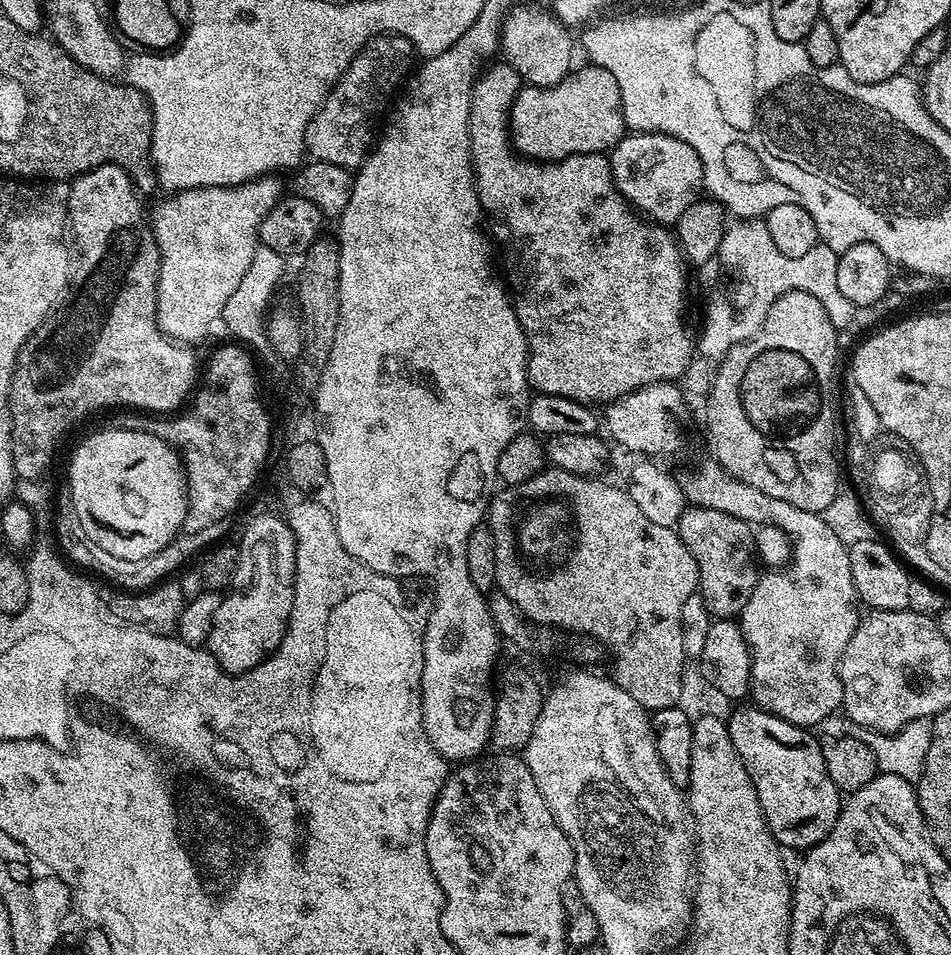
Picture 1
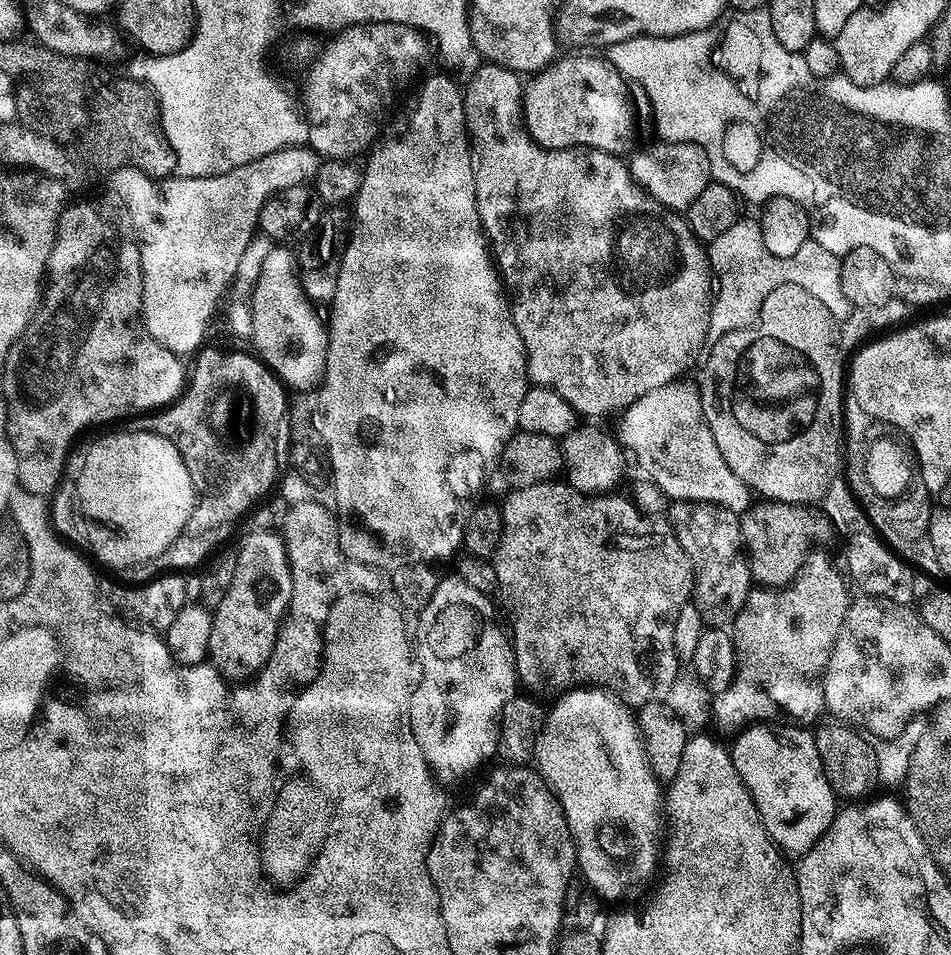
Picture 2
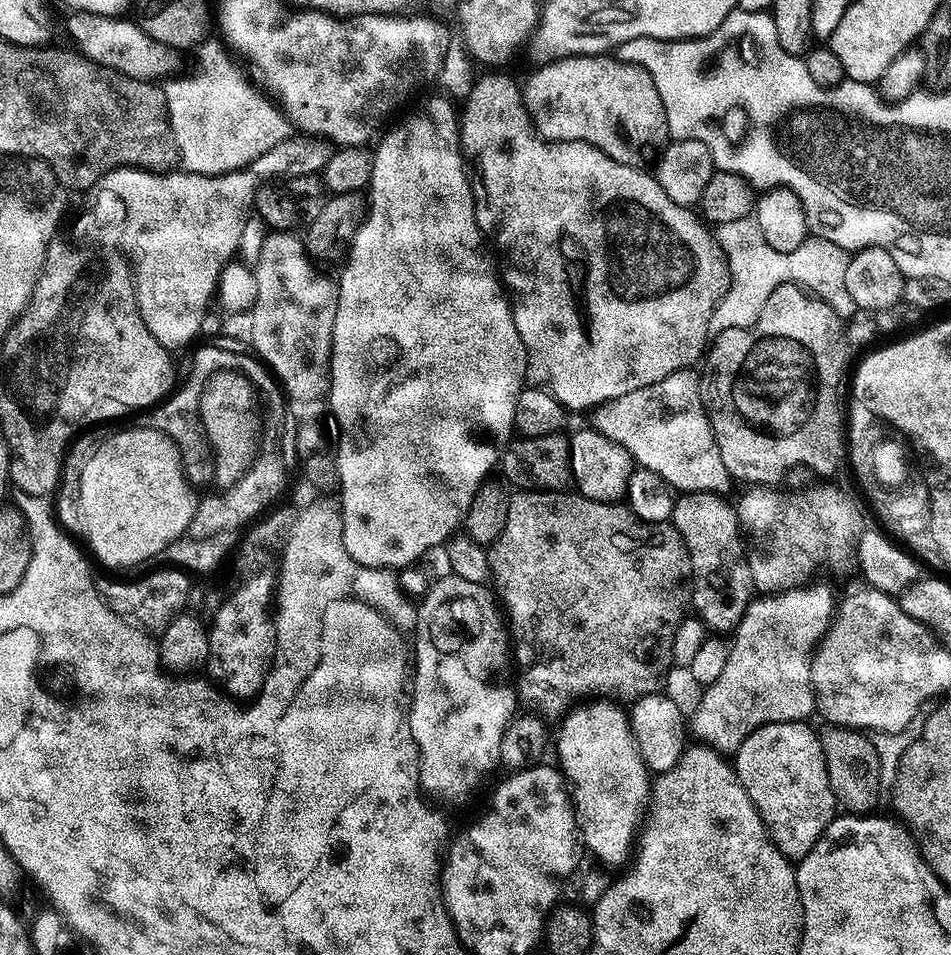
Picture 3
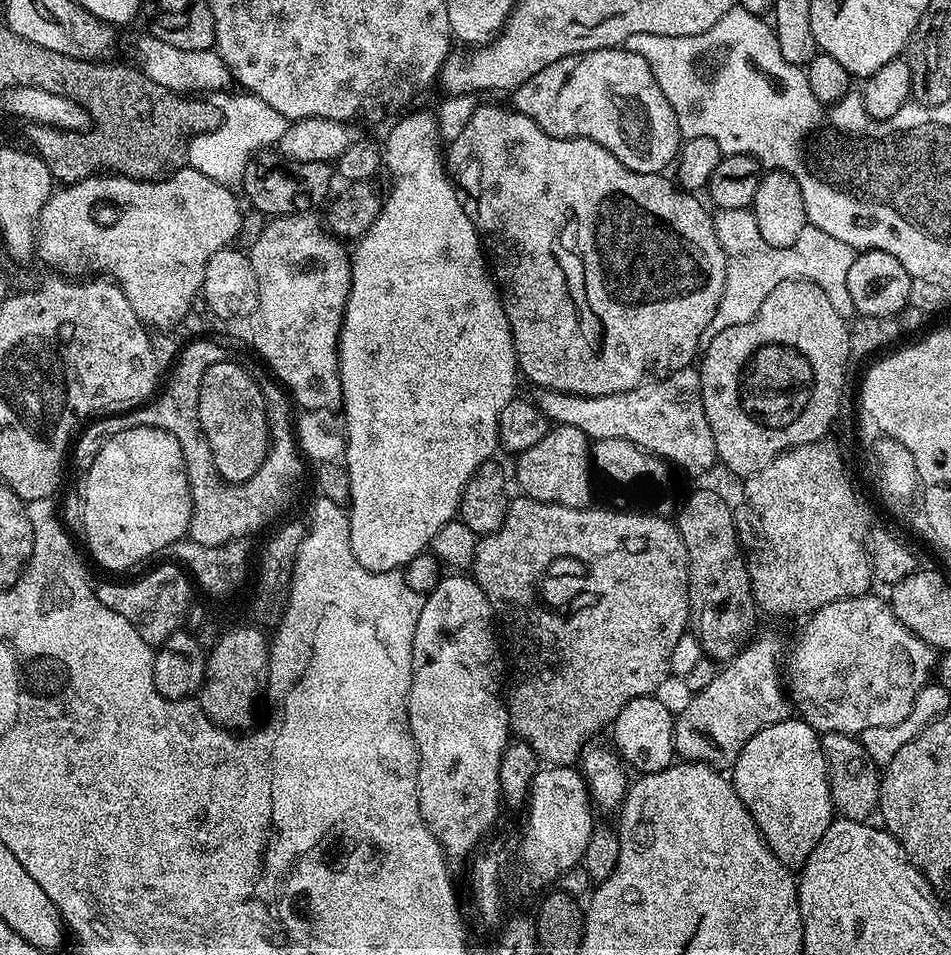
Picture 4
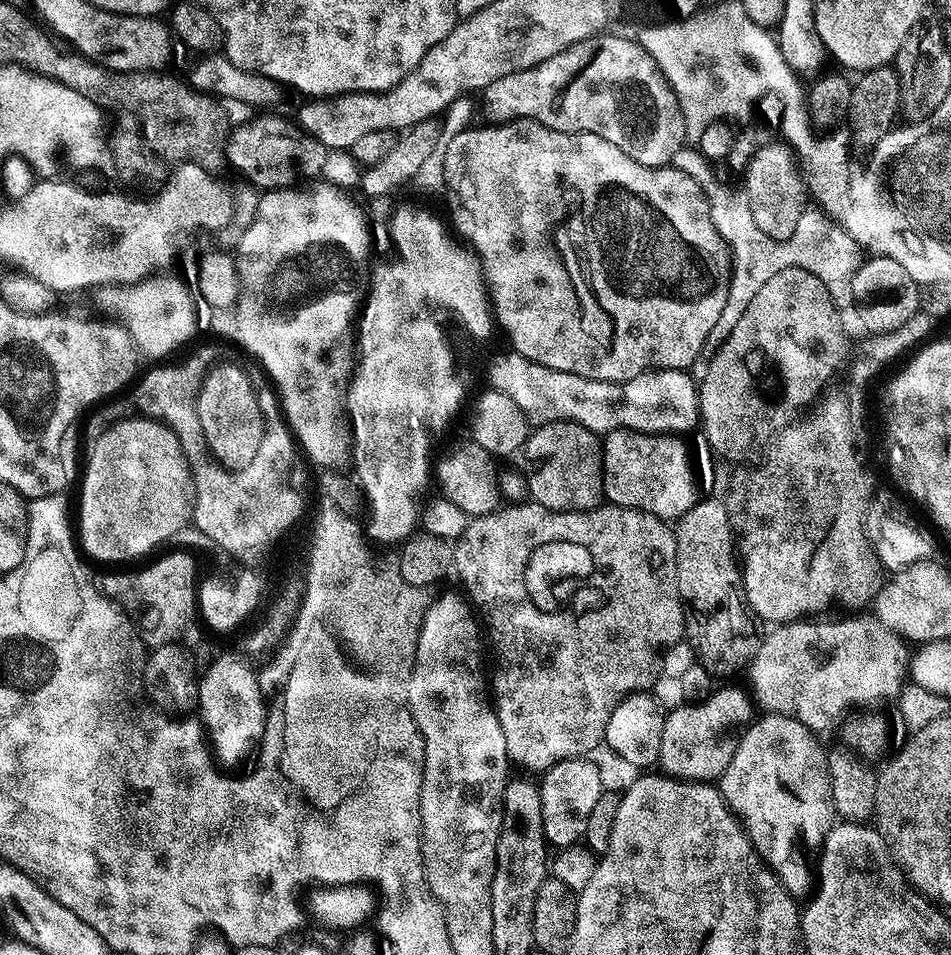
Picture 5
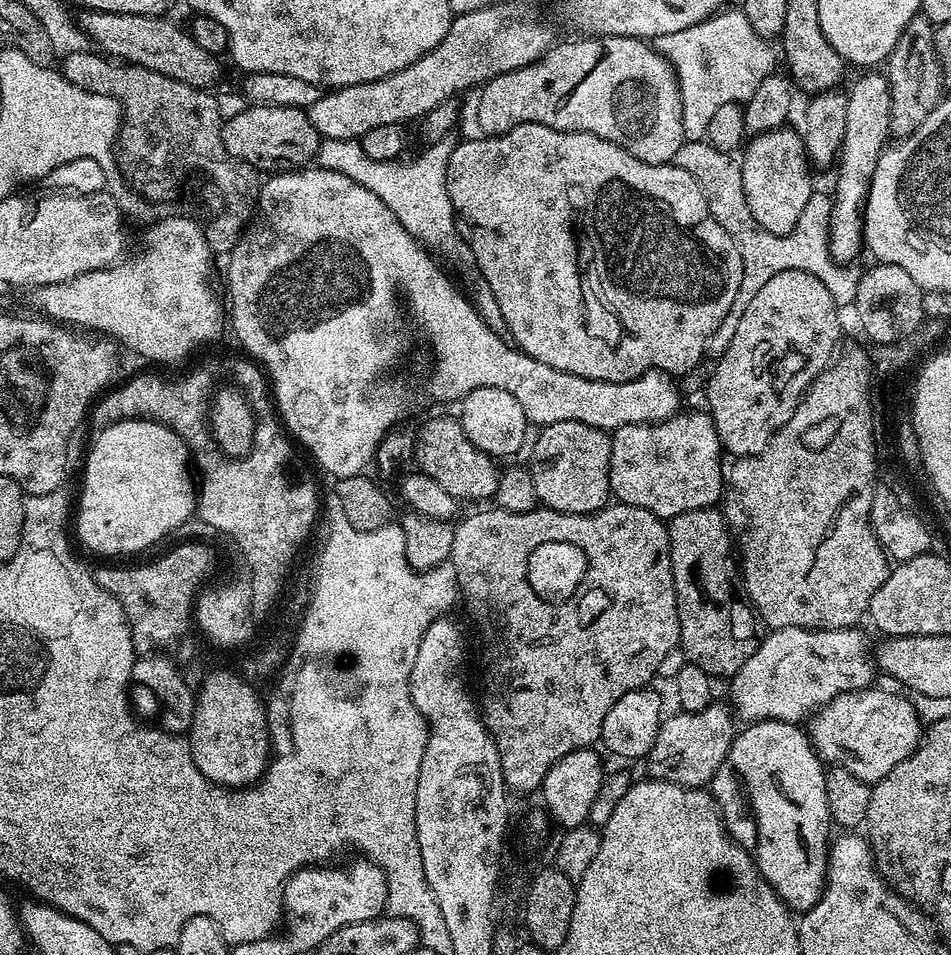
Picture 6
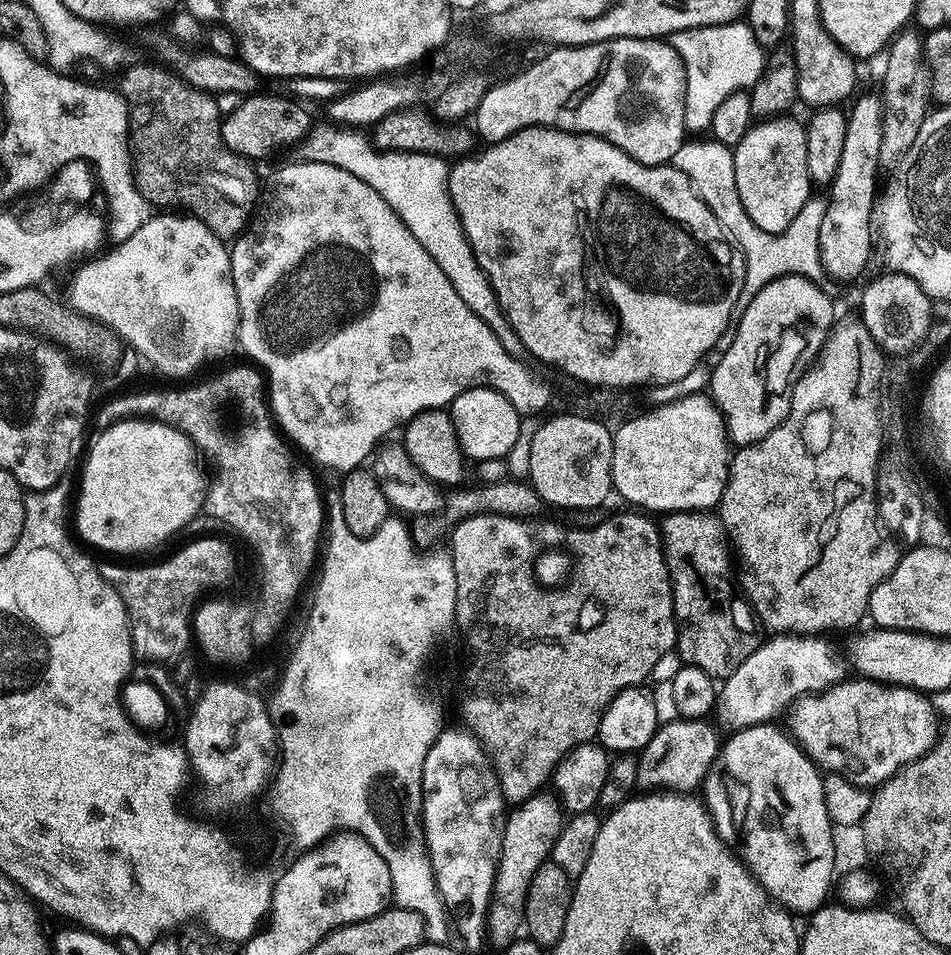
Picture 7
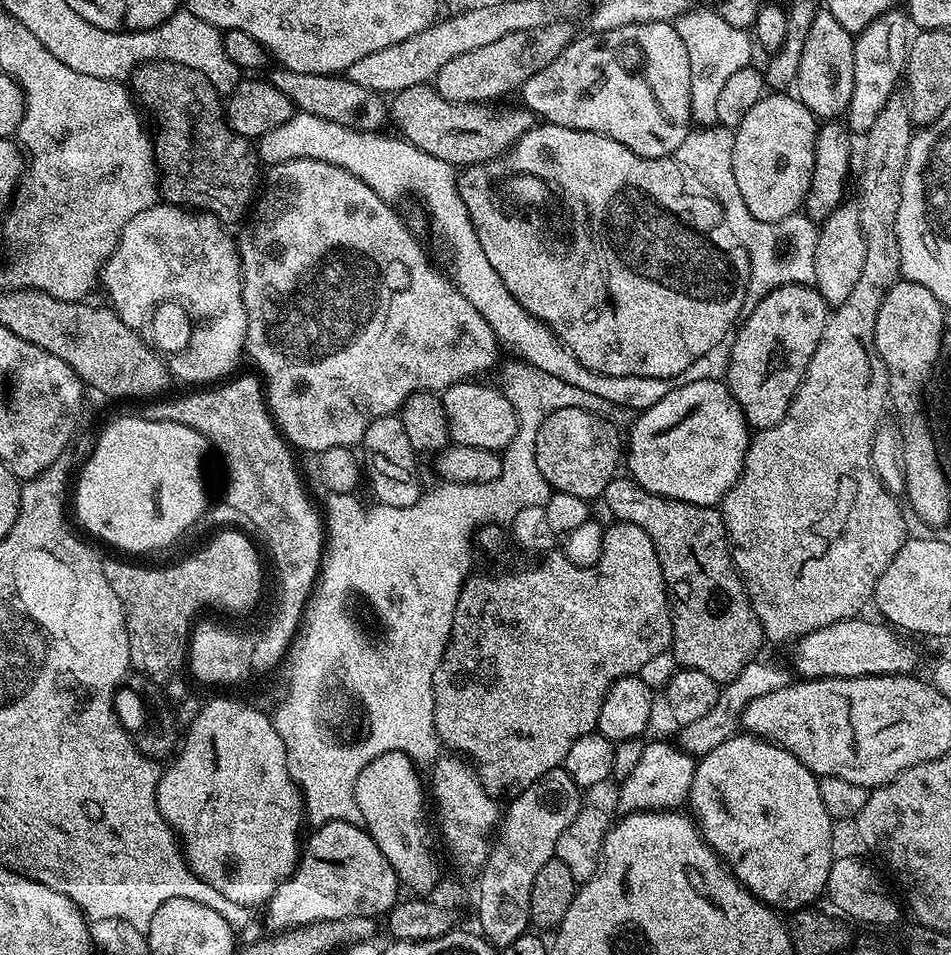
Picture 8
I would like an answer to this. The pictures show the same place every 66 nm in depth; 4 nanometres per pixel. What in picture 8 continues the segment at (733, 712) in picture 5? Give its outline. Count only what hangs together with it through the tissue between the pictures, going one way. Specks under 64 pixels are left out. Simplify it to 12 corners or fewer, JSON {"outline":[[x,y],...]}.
{"outline":[[645,743],[619,781],[621,813],[680,810],[697,761]]}

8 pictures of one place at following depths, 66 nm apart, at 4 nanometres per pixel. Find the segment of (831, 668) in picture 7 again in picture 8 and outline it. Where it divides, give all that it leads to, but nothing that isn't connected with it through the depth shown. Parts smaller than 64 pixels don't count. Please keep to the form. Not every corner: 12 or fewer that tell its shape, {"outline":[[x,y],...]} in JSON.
{"outline":[[748,664],[721,687],[710,714],[679,729],[699,758],[737,735],[754,698],[790,683],[778,665]]}

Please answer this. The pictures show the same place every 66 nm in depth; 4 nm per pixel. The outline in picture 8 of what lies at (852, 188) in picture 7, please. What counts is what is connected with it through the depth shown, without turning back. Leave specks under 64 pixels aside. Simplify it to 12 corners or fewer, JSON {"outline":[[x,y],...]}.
{"outline":[[855,203],[819,225],[811,279],[829,306],[862,278],[866,242]]}

